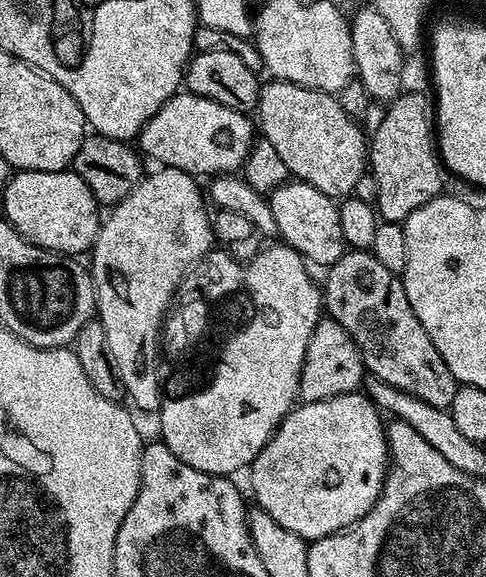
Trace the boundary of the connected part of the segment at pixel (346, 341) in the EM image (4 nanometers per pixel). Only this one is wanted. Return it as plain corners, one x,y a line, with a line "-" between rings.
321,317
319,324
312,330
310,344
306,344
306,356
302,364
300,377
300,402
317,402
330,396
354,394
361,389
366,377
364,361
360,355
358,344
333,318

